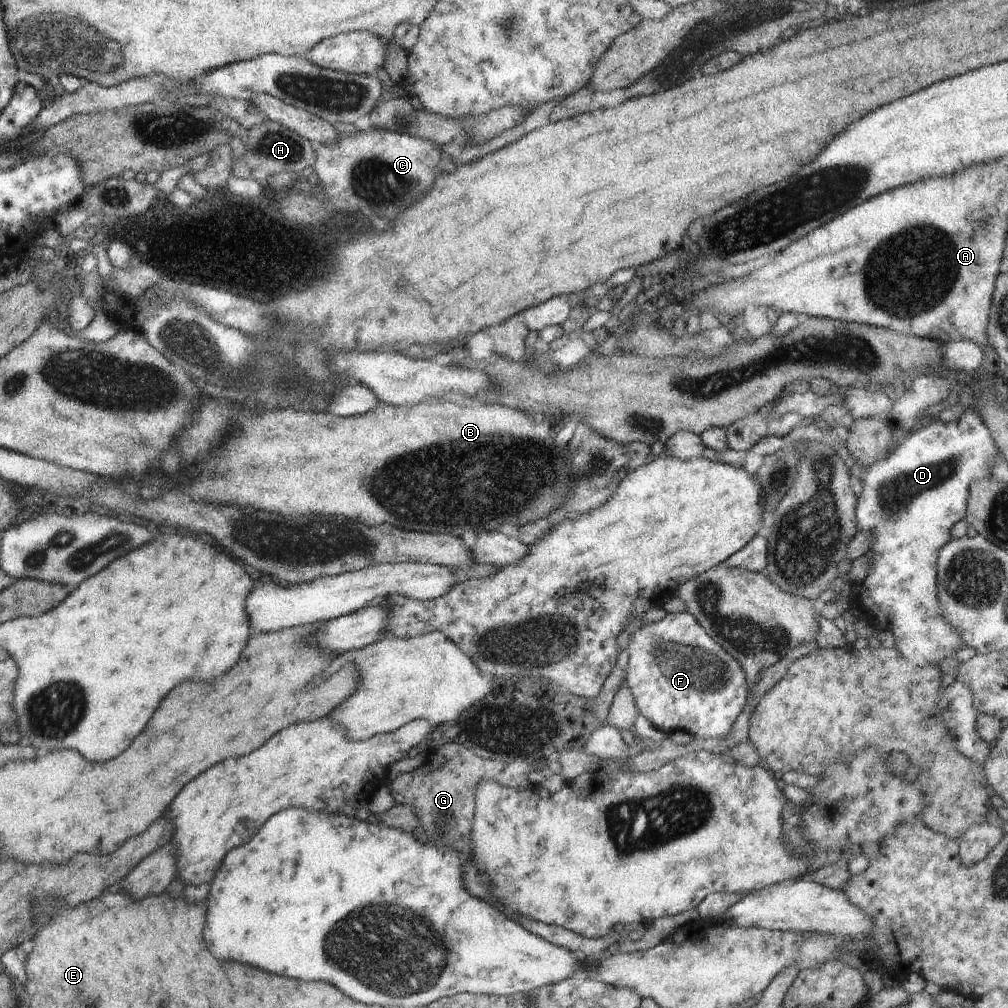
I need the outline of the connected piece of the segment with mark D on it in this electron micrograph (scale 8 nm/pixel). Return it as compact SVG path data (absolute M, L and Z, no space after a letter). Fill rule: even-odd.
M966 407L966 410L956 420L946 422L937 418L920 430L910 431L901 442L891 449L890 454L886 456L886 460L874 462L872 466L868 466L868 468L861 473L862 496L857 500L856 519L858 529L862 530L862 532L870 532L870 534L874 536L874 540L872 540L870 552L867 553L868 562L870 562L870 566L868 566L868 576L861 582L852 584L852 594L849 597L850 606L856 606L861 611L864 618L868 620L868 623L871 624L871 627L877 627L877 632L881 630L889 630L892 632L892 636L896 639L895 648L898 648L902 657L906 658L908 662L912 662L914 667L937 664L940 660L948 658L948 656L955 656L956 650L960 650L962 646L965 646L964 642L962 642L962 638L958 638L958 632L956 632L950 624L946 624L946 620L944 620L942 614L938 612L936 605L937 563L940 550L945 548L948 542L951 542L950 531L952 526L964 519L969 498L970 484L980 482L986 478L992 479L992 468L994 468L994 464L996 464L998 460L1002 459L1003 457L1002 454L1000 454L1000 450L998 450L998 446L994 444L993 435L990 434L988 426L982 421L977 410Z

